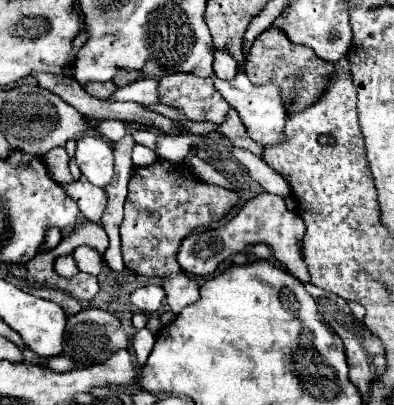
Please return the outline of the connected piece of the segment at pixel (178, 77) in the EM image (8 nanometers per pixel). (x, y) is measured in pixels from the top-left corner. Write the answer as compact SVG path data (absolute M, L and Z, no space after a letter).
M170 74L158 82L160 102L178 108L186 120L222 124L228 116L230 104L214 88L212 78L198 78L194 74Z

